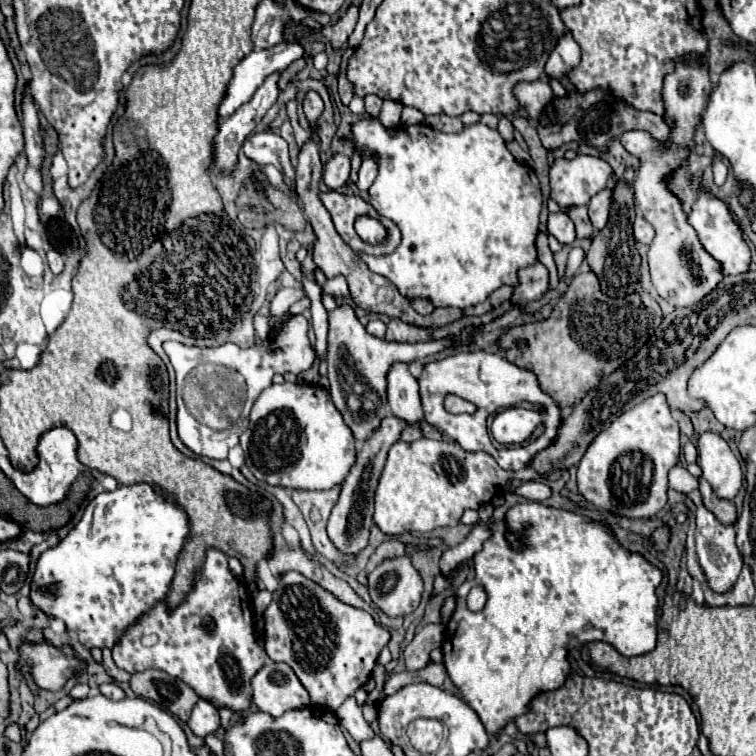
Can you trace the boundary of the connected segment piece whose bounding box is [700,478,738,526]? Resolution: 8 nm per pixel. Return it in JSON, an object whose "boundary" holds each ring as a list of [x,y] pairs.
{"boundary":[[[700,478],[700,492],[702,492],[702,500],[704,500],[704,506],[722,522],[722,524],[734,524],[736,522],[736,506],[734,506],[734,502],[728,502],[728,500],[720,500],[714,492],[712,492],[712,488],[710,488],[710,484],[704,480],[704,478]]]}

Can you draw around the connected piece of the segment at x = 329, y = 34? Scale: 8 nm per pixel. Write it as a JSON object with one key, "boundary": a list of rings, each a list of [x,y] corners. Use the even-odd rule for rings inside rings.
{"boundary":[[[350,6],[346,16],[342,16],[336,24],[330,24],[321,28],[321,33],[328,40],[330,48],[341,49],[348,41],[358,18],[358,8]]]}

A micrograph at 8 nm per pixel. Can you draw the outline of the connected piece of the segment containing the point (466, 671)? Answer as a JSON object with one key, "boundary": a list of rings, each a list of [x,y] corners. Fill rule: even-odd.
{"boundary":[[[522,502],[522,504],[516,504],[512,506],[508,512],[506,512],[506,518],[502,522],[496,522],[490,526],[490,538],[484,542],[482,550],[474,554],[472,558],[472,564],[474,564],[474,582],[476,584],[462,584],[456,592],[456,610],[450,618],[450,622],[446,624],[446,630],[444,630],[444,644],[442,644],[442,650],[444,650],[444,666],[448,670],[448,676],[450,680],[460,688],[464,700],[476,710],[476,714],[480,716],[484,728],[488,728],[488,732],[498,732],[508,720],[514,720],[516,716],[528,712],[528,704],[530,700],[540,692],[540,690],[554,690],[554,688],[560,688],[564,684],[564,678],[568,676],[568,670],[570,670],[570,664],[568,664],[568,653],[570,648],[574,648],[576,644],[582,644],[582,642],[592,642],[592,640],[600,640],[600,642],[608,642],[612,644],[622,656],[642,656],[642,654],[648,654],[654,646],[656,646],[656,624],[658,624],[658,596],[656,596],[656,586],[662,582],[662,572],[650,564],[640,552],[632,552],[628,548],[624,548],[618,538],[614,536],[614,532],[610,528],[606,528],[604,524],[596,522],[596,520],[590,520],[586,516],[580,516],[580,514],[574,514],[570,510],[564,510],[564,508],[550,508],[550,506],[544,506],[540,502]],[[506,532],[512,532],[512,534],[518,534],[520,536],[520,544],[522,544],[522,550],[514,550],[510,546],[510,542],[506,540]],[[472,586],[482,586],[486,590],[486,606],[480,610],[480,612],[470,612],[468,606],[466,606],[466,596],[470,592]]]}

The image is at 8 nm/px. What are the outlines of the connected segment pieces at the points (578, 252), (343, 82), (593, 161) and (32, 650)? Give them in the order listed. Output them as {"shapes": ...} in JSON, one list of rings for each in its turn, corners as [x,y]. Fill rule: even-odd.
{"shapes":[[[[574,246],[572,250],[570,250],[570,256],[568,256],[568,270],[566,270],[566,274],[576,274],[576,270],[580,268],[580,264],[582,264],[582,260],[584,260],[584,250],[580,248],[580,246]]],[[[346,74],[338,76],[338,92],[340,92],[340,98],[344,104],[350,104],[352,96],[354,96],[354,90],[352,90],[352,82],[348,82]]],[[[576,156],[574,160],[566,160],[566,158],[556,160],[550,166],[550,186],[552,186],[550,198],[554,198],[562,206],[562,210],[566,206],[586,206],[594,194],[606,188],[606,180],[610,178],[610,174],[612,174],[612,168],[608,166],[608,162],[594,156]]],[[[50,642],[24,644],[20,646],[20,664],[32,666],[32,676],[40,688],[60,690],[66,680],[76,672],[84,670],[84,662],[76,656],[66,658],[64,652]]]]}

